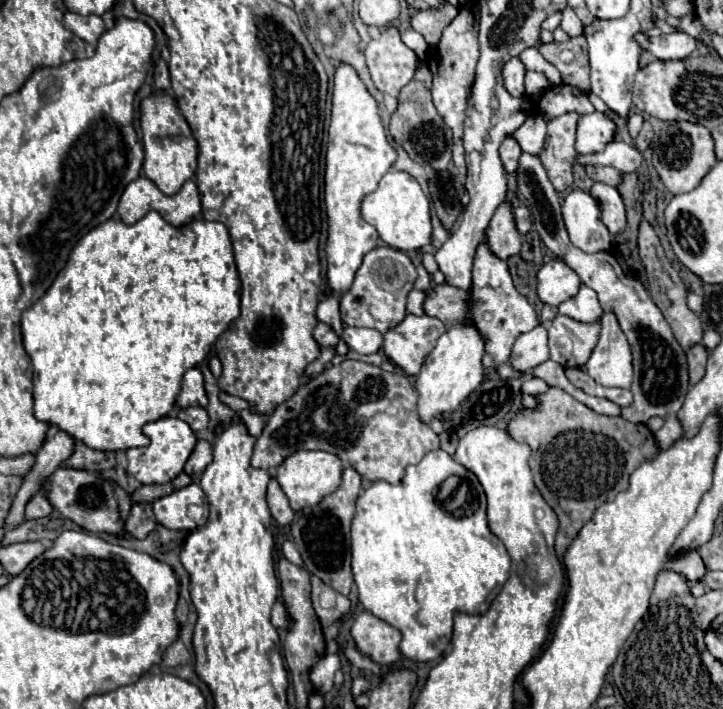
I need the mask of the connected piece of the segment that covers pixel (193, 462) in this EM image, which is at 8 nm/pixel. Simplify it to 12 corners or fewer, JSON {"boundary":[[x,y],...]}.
{"boundary":[[198,440],[184,472],[200,476],[212,462],[212,446]]}

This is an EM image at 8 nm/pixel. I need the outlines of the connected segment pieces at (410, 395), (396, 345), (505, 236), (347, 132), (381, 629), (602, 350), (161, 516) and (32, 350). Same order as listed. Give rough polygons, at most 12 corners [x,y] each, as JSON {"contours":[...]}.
{"contours":[[[344,360],[274,414],[250,464],[302,448],[398,484],[440,448],[404,374]],[[408,314],[384,334],[386,358],[418,376],[446,332],[430,316]],[[504,200],[486,230],[502,260],[520,252],[512,204]],[[356,70],[334,74],[324,192],[328,286],[344,294],[378,232],[360,202],[396,162]],[[362,612],[350,630],[376,664],[400,658],[402,634]],[[604,312],[586,372],[630,388],[632,352],[616,314]],[[196,482],[152,504],[156,520],[170,530],[194,530],[190,504],[204,492]],[[110,218],[22,314],[34,414],[148,446],[240,316],[222,222]]]}

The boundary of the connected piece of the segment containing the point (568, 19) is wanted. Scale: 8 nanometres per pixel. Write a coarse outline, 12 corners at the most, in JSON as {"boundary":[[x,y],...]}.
{"boundary":[[570,6],[562,12],[562,28],[568,36],[584,30]]}

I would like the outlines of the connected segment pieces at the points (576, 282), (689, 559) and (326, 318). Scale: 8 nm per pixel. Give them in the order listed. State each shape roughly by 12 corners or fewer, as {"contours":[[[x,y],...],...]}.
{"contours":[[[560,258],[538,270],[538,298],[558,306],[580,278]],[[696,550],[674,556],[666,568],[700,580],[706,572]],[[330,294],[318,304],[318,320],[342,334],[338,298]]]}

